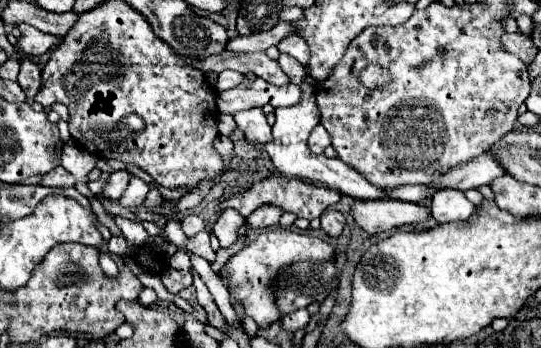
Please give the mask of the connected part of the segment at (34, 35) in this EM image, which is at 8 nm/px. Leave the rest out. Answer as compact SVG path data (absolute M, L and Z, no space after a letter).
M19 24L21 30L21 38L19 38L19 50L27 52L27 54L45 54L47 50L51 50L53 46L61 44L63 38L61 36L53 36L53 34L45 34L39 32L37 28L29 26L29 24Z

